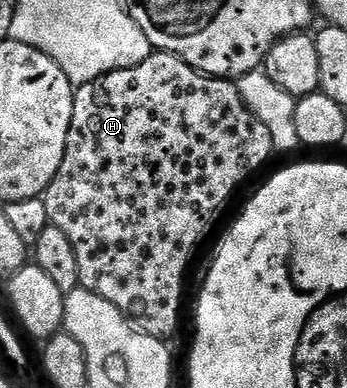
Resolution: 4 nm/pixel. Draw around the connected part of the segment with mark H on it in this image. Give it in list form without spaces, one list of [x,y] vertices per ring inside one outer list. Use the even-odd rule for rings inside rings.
[[[154,52],[147,56],[147,60],[143,60],[143,64],[135,64],[131,68],[104,74],[76,87],[73,92],[73,115],[67,136],[67,148],[63,152],[63,164],[59,164],[59,172],[55,172],[43,197],[47,204],[49,225],[63,228],[63,232],[67,232],[67,240],[71,240],[75,248],[75,260],[79,260],[80,289],[95,292],[103,296],[103,300],[115,304],[119,312],[123,312],[130,322],[136,324],[146,334],[169,340],[181,322],[185,277],[189,274],[189,265],[192,264],[197,249],[204,244],[205,237],[212,232],[213,225],[220,220],[225,205],[233,198],[233,193],[269,157],[274,157],[274,154],[271,132],[267,129],[267,124],[263,124],[263,120],[259,120],[259,116],[255,116],[251,108],[247,108],[236,81],[228,78],[213,78],[210,74],[191,68],[191,64],[187,64],[177,54]]]

